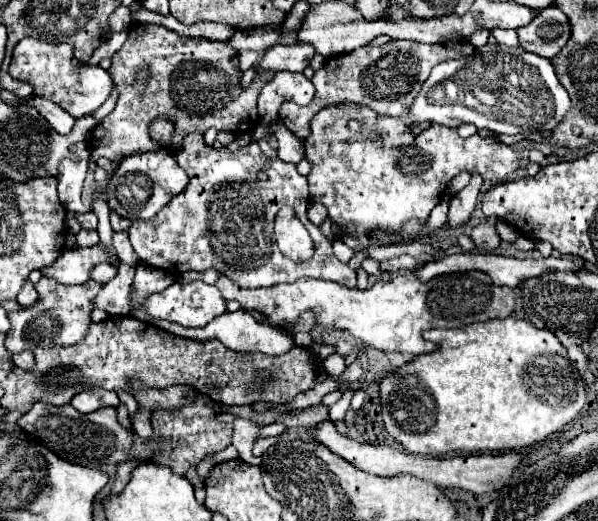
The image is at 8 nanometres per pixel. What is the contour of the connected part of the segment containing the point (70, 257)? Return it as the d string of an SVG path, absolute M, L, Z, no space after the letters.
M101 244L79 250L63 250L51 266L43 268L43 274L59 280L61 284L83 284L89 280L91 268L99 262L107 262L107 252Z

